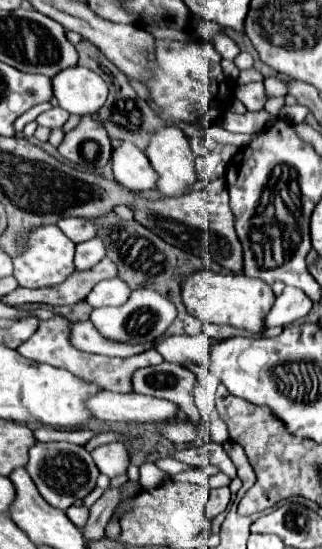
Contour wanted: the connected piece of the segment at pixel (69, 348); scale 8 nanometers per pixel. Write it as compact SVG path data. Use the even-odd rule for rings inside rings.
M53 316L49 320L41 320L37 332L27 342L23 342L17 348L17 352L29 360L37 360L37 362L45 362L45 364L51 364L57 368L65 368L71 374L75 374L77 378L81 378L85 382L93 382L93 384L101 386L103 390L111 390L111 392L131 392L131 376L135 370L163 362L163 356L159 356L159 352L155 352L155 350L147 350L147 352L141 352L131 358L111 358L111 356L79 352L67 336L67 324L69 324L69 320L63 316Z

